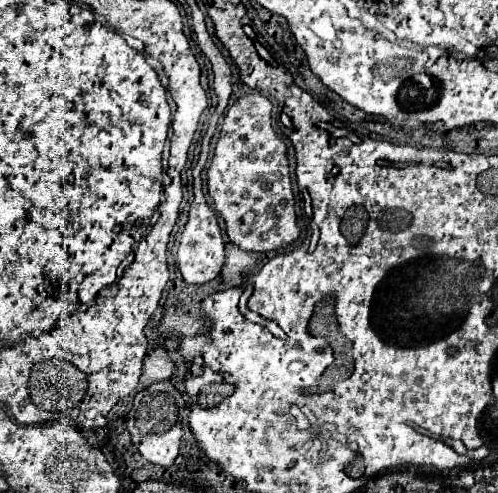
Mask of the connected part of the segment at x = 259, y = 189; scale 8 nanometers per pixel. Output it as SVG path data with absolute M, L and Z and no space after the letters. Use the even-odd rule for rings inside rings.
M258 92L238 98L224 116L220 138L208 166L208 194L226 222L230 242L246 252L280 250L300 236L286 146L272 130L270 110L270 100ZM248 212L254 212L254 218L244 222Z

